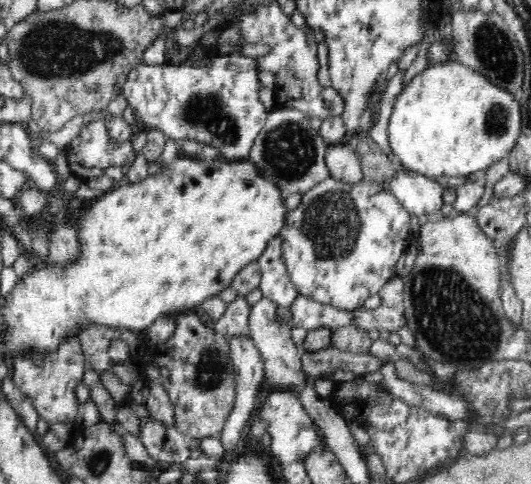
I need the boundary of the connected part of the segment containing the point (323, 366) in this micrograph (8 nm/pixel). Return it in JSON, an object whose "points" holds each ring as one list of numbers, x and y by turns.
{"points":[[300,348,300,369,308,377,331,377,337,370,349,371,356,376,380,370,384,359,368,354,351,354,336,349,322,348,308,352]]}

